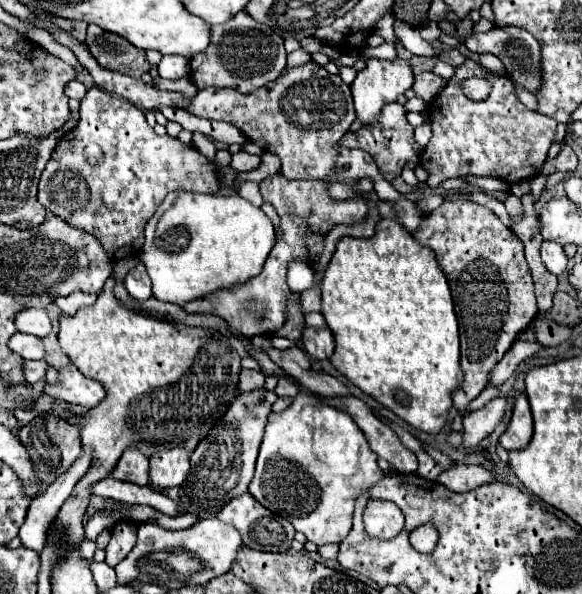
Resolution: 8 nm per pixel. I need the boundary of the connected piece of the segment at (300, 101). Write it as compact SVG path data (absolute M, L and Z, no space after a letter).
M32 23L36 27L48 29L56 41L62 45L70 47L78 61L88 69L88 73L94 77L94 83L108 91L116 93L124 99L128 99L132 105L138 105L140 109L156 109L160 105L166 107L176 107L176 109L188 109L192 115L202 117L202 119L214 119L214 121L224 121L242 131L242 135L256 143L260 149L270 151L272 155L280 157L282 161L282 175L288 179L336 179L336 181L358 181L362 177L370 177L374 181L374 191L378 199L386 201L392 205L392 209L398 215L400 225L406 231L416 231L416 227L422 221L422 213L418 211L416 203L406 199L402 193L398 193L380 173L374 163L374 159L362 151L362 149L346 149L338 141L344 137L352 121L356 119L354 115L354 105L352 105L352 93L350 87L338 77L328 73L324 67L318 63L310 61L306 65L294 67L294 69L284 69L284 75L280 79L252 91L252 95L244 95L240 91L228 89L218 89L218 87L208 87L198 91L198 95L186 97L180 91L158 91L150 85L146 85L140 79L132 79L126 75L120 75L116 71L104 71L88 53L86 47L78 45L72 35L66 35L64 31L56 31L56 27L44 27L40 23Z

